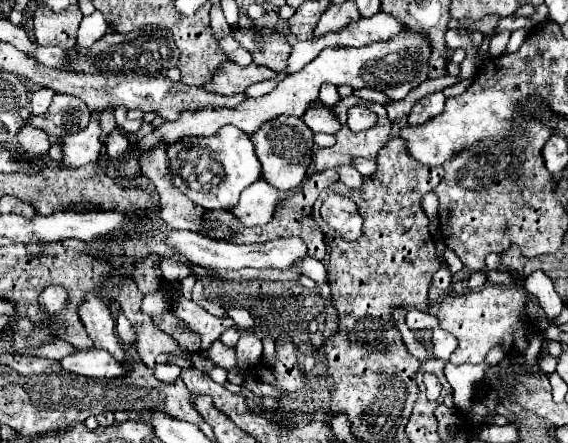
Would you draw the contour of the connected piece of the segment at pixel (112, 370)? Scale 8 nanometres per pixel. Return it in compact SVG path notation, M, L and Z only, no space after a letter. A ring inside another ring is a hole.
M95 347L77 351L75 355L65 357L61 365L69 373L95 377L95 379L121 379L129 371L127 363L119 363L107 351L95 349Z

